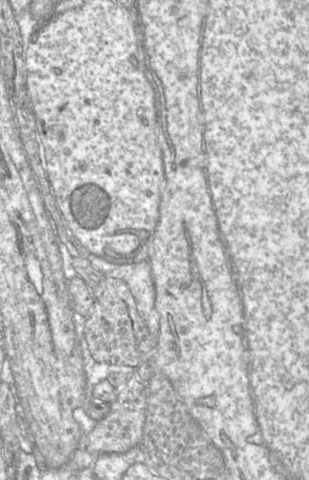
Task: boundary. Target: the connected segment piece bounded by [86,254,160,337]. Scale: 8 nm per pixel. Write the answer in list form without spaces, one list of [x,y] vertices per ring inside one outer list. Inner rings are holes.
[[[89,254],[86,260],[105,276],[122,279],[127,284],[148,330],[158,337],[160,315],[156,308],[156,290],[149,261],[115,264],[93,254]]]

